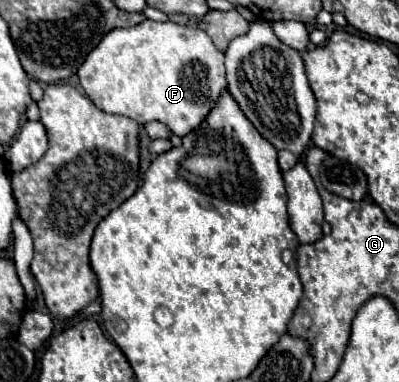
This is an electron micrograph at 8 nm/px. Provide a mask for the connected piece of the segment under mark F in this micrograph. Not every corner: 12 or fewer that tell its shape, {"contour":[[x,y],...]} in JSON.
{"contour":[[109,31],[77,75],[101,111],[195,131],[227,87],[205,31]]}

